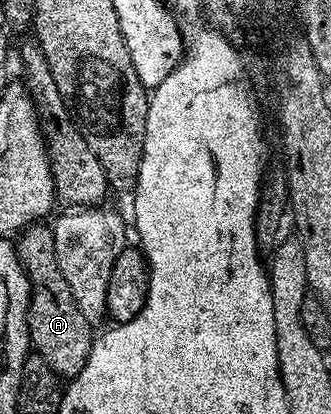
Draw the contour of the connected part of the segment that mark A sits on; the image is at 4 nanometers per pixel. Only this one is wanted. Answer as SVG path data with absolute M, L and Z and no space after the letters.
M31 225L22 232L23 244L18 244L19 262L27 272L31 286L31 306L26 328L31 334L31 347L61 377L73 377L81 373L85 361L91 352L93 342L92 324L77 309L77 301L73 301L73 293L69 293L69 285L65 285L65 277L61 277L61 269L55 256L55 232L50 226Z

